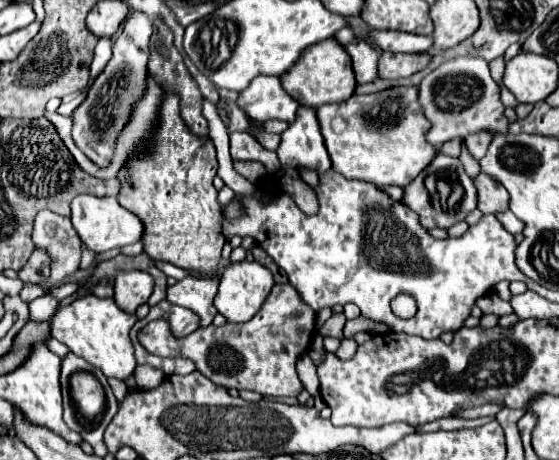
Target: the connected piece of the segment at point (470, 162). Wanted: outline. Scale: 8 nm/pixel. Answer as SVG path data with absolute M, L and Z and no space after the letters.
M463 142L463 150L461 150L461 156L459 156L459 160L463 162L463 166L465 166L465 172L467 172L471 178L475 178L475 176L481 172L481 166L479 166L479 162L477 162L475 158L471 158L471 154L469 154L467 146L465 146L465 142Z

